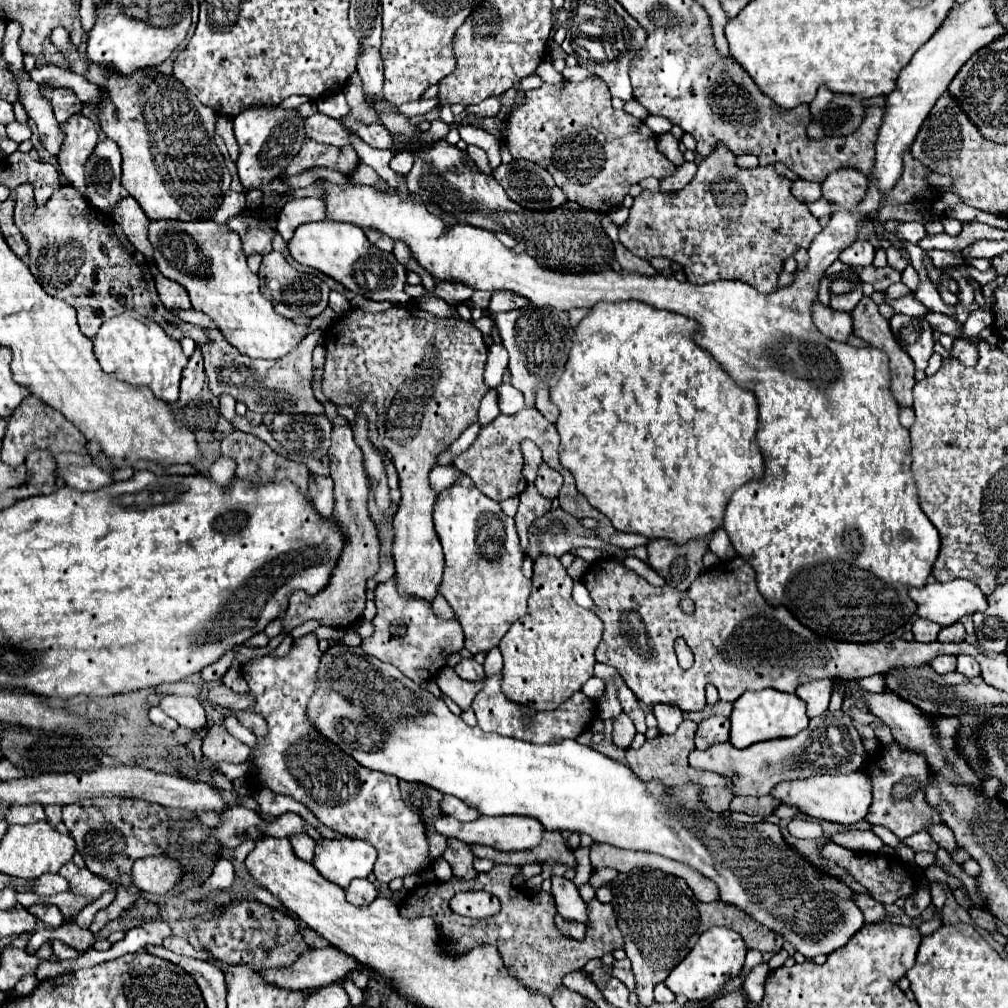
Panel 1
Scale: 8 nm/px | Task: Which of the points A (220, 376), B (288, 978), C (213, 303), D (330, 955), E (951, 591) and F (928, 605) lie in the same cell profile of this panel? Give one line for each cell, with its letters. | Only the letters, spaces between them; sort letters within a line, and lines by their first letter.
A
B D
C
E F

